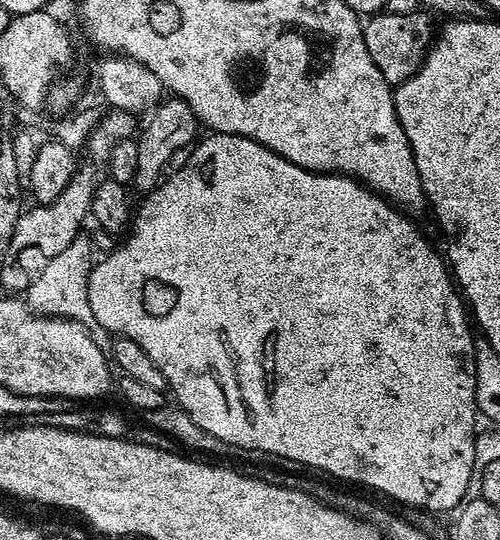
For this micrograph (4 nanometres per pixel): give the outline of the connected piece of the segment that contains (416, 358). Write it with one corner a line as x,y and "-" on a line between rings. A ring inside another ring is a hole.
211,133
211,134
210,134
210,135
209,135
209,136
206,136
206,137
210,137
210,138
206,138
206,139
204,139
204,138
205,138
205,137
203,137
203,138
202,138
202,139
201,139
201,141
199,141
199,142
198,142
198,143
197,143
197,145
195,145
195,146
194,146
194,147
193,147
193,149
191,149
191,150
190,150
190,151
189,151
189,153
187,153
187,154
186,154
186,155
185,155
185,158
186,158
186,157
187,157
187,158
186,158
186,163
184,163
184,164
183,164
183,166
182,166
182,167
180,167
180,168
179,168
179,170
178,170
178,171
176,171
176,172
175,172
175,174
173,174
173,172
170,172
170,173
167,173
167,174
166,174
166,175
165,175
165,177
163,177
163,179
162,179
162,181
161,181
161,182
159,182
159,183
158,183
158,185
157,185
157,186
155,186
155,187
154,187
154,189
153,189
153,190
151,190
151,191
149,191
149,193
147,193
147,194
146,194
146,195
145,195
145,197
143,197
143,198
146,198
146,199
144,199
144,200
143,200
143,202
142,202
142,207
140,207
140,208
139,208
139,210
138,210
138,207
137,207
137,210
136,210
136,213
135,213
135,214
134,214
134,215
133,215
133,218
132,218
132,227
131,227
131,230
130,230
130,233
131,233
131,232
132,232
132,234
131,234
131,235
130,235
130,236
129,236
129,237
128,237
128,238
127,238
127,240
126,240
126,243
124,243
124,244
123,244
123,246
118,246
118,247
116,247
116,248
115,248
115,250
114,250
114,251
112,251
112,252
111,252
111,254
110,254
110,255
108,255
108,256
107,256
107,258
106,258
106,259
104,259
104,260
103,260
103,262
100,262
100,260
98,260
98,261
95,261
95,262
94,262
94,263
93,263
93,270
92,270
92,272
91,272
91,274
90,274
90,279
89,279
89,280
88,280
88,288
87,288
87,304
88,304
88,306
89,306
89,311
88,311
88,314
89,314
89,317
90,317
90,318
91,318
91,319
92,319
92,318
93,318
93,317
94,317
94,318
95,318
95,320
96,320
96,321
98,321
98,322
99,322
99,324
100,324
100,325
102,325
102,326
103,326
103,328
104,328
104,329
106,329
106,330
107,330
107,332
108,332
108,333
110,333
110,336
121,336
121,337
123,337
123,338
127,338
127,339
128,339
128,340
136,340
136,344
140,344
140,348
144,348
144,352
148,352
148,357
150,357
150,359
151,359
151,360
152,360
152,364
156,364
156,368
160,368
160,372
164,372
164,376
165,376
165,377
166,377
166,384
167,384
167,387
168,387
168,390
169,390
169,393
171,393
171,392
172,392
172,393
174,393
174,398
175,398
175,399
174,399
174,398
173,398
173,401
174,401
174,402
175,402
175,403
177,403
177,405
178,405
178,406
179,406
179,407
181,407
181,408
182,408
182,410
183,410
183,411
184,411
184,412
186,412
186,413
187,413
187,414
188,414
188,416
190,416
190,417
191,417
191,418
192,418
192,420
194,420
194,421
195,421
195,422
196,422
196,424
198,424
198,425
199,425
199,426
200,426
200,428
202,428
202,429
203,429
203,430
205,430
205,431
206,431
206,432
208,432
208,433
212,433
212,434
213,434
213,436
216,436
216,437
217,437
217,439
219,439
219,440
222,440
222,441
224,441
224,442
227,442
227,444
229,444
229,446
231,446
231,448
237,448
237,449
238,449
238,446
239,446
239,448
240,448
240,449
242,449
242,450
259,450
259,452
260,452
260,453
262,453
262,454
271,454
271,456
272,456
272,457
274,457
274,458
287,458
287,460
288,460
288,461
290,461
290,462
299,462
299,464
300,464
300,465
302,465
302,466
311,466
311,468
312,468
312,469
314,469
314,470
312,470
312,469
310,469
310,470
311,470
311,471
314,471
314,472
321,472
321,473
322,473
322,474
323,474
323,475
326,475
326,476
329,476
329,477
330,477
330,478
331,478
331,479
334,479
334,480
337,480
337,479
336,479
336,478
343,478
343,480
344,480
344,481
346,481
346,482
355,482
355,484
356,484
356,485
358,485
358,486
367,486
367,488
368,488
368,489
370,489
370,490
379,490
379,492
380,492
380,493
382,493
382,494
387,494
387,496
388,496
388,497
390,497
390,498
395,498
395,500
396,500
396,501
398,501
398,502
403,502
403,504
404,504
404,505
406,505
406,506
419,506
419,508
420,508
420,509
422,509
422,510
450,510
450,509
452,509
452,510
451,510
451,511
453,511
453,510
454,510
454,509
455,509
455,507
457,507
457,506
458,506
458,505
459,505
459,503
461,503
461,502
462,502
462,501
463,501
463,499
465,499
465,498
466,498
466,497
467,497
467,494
468,494
468,493
466,493
466,489
468,489
468,488
469,488
469,486
470,486
470,489
471,489
471,486
472,486
472,479
473,479
473,478
474,478
474,477
475,477
475,474
476,474
476,459
475,459
475,457
474,457
474,435
475,435
475,433
476,433
476,427
477,427
477,426
478,426
478,425
479,425
479,423
478,423
478,424
477,424
477,422
480,422
480,415
479,415
479,412
478,412
478,405
477,405
477,404
476,404
476,356
475,356
475,355
474,355
474,344
475,344
475,341
476,341
476,334
475,334
475,331
474,331
474,330
473,330
473,329
472,329
472,318
471,318
471,315
470,315
470,314
469,314
469,313
468,313
468,306
467,306
467,303
466,303
466,302
465,302
465,301
464,301
464,298
463,298
463,295
462,295
462,294
461,294
461,293
460,293
460,290
459,290
459,287
458,287
458,286
457,286
457,285
456,285
456,283
455,283
455,281
454,281
454,279
453,279
453,277
452,277
452,271
451,271
451,269
450,269
450,267
449,267
449,265
448,265
448,262
447,262
447,259
446,259
446,258
445,258
445,257
443,257
443,255
442,255
442,254
441,254
441,253
439,253
439,251
438,251
438,254
439,254
439,255
438,255
438,254
437,254
437,252
436,252
436,251
434,251
434,246
433,246
433,244
432,244
432,243
430,243
430,242
429,242
429,240
428,240
428,239
426,239
426,238
425,238
425,236
424,236
424,235
422,235
422,234
421,234
421,232
420,232
420,231
418,231
418,230
417,230
417,228
416,228
416,227
414,227
414,222
413,222
413,220
412,220
412,219
410,219
410,218
413,218
413,217
410,217
410,216
407,216
407,215
406,215
406,214
405,214
405,213
403,213
403,211
402,211
402,210
401,210
401,209
399,209
399,207
397,207
397,206
392,206
392,205
390,205
390,203
389,203
389,202
387,202
387,201
386,201
386,199
384,199
384,198
381,198
381,197
380,197
380,195
378,195
378,194
376,194
376,193
374,193
374,191
372,191
372,190
369,190
369,189
368,189
368,188
367,188
367,187
366,187
366,186
363,186
363,185
362,185
362,183
360,183
360,182
357,182
357,181
356,181
356,179
354,179
354,178
348,178
348,177
346,177
346,175
345,175
345,174
317,174
317,173
316,173
316,171
315,171
315,170
305,170
305,169
304,169
304,168
300,168
300,167
299,167
299,166
297,166
297,165
296,165
296,164
292,164
292,163
291,163
291,162
289,162
289,161
288,161
288,160
284,160
284,156
280,156
280,155
279,155
279,154
277,154
277,153
276,153
276,152
272,152
272,151
271,151
271,150
269,150
269,149
268,149
268,148
264,148
264,144
256,144
256,140
248,140
248,139
247,139
247,138
245,138
245,137
244,137
244,136
236,136
236,135
235,135
235,134
216,134
216,133

